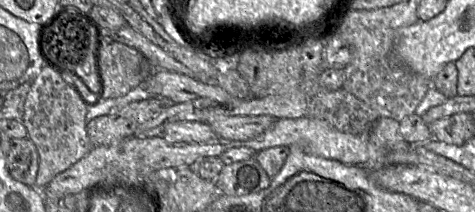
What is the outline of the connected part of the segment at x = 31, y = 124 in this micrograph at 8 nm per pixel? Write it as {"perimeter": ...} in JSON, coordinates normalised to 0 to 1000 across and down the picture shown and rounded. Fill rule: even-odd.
{"perimeter":[[[107,307],[93,311],[67,382],[51,486],[46,580],[82,726],[82,797],[72,877],[80,896],[91,896],[112,840],[192,712],[194,675],[181,613],[185,505],[164,429],[137,387],[128,340]]]}

